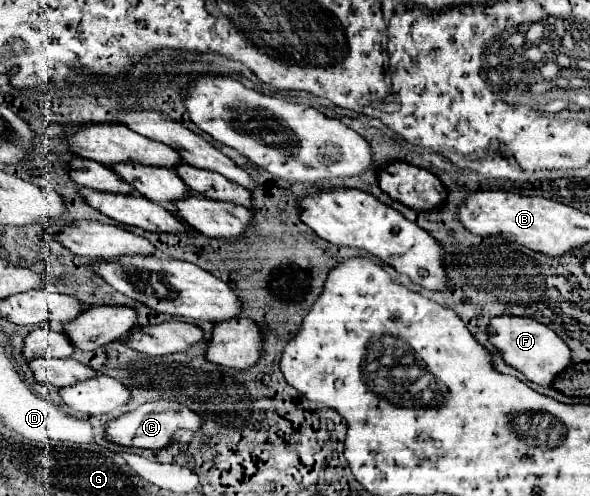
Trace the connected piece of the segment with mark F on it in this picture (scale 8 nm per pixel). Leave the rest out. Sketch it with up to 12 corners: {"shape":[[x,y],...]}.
{"shape":[[494,316],[488,336],[508,366],[550,386],[572,362],[552,328]]}

